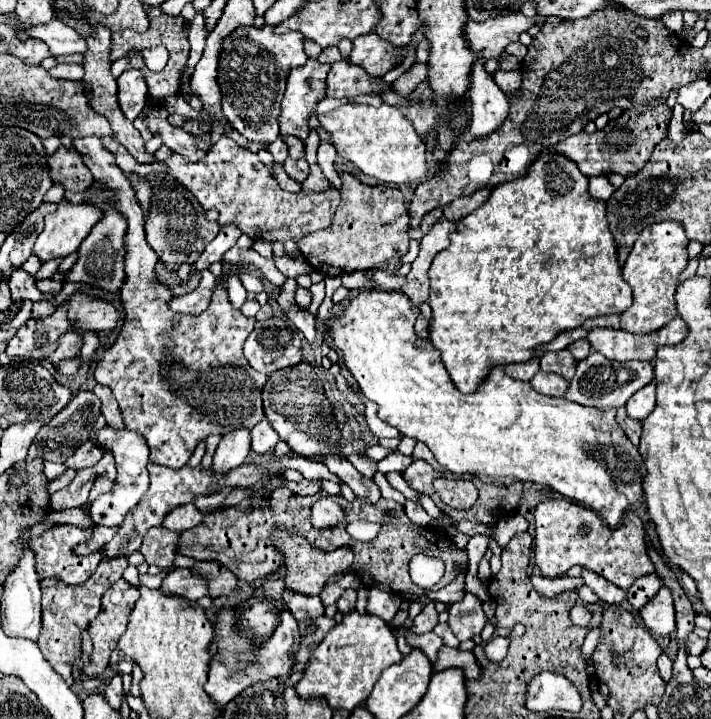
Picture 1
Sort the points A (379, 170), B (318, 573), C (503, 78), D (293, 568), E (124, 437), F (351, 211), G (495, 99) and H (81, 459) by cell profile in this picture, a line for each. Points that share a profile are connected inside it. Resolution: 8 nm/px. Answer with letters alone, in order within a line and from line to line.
A
B D
C
E
F
G
H

